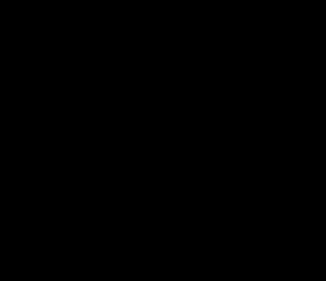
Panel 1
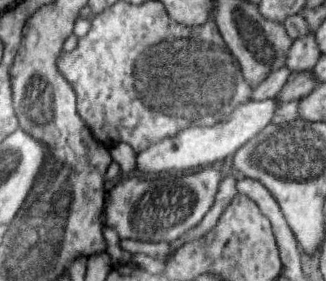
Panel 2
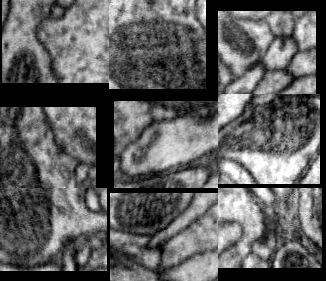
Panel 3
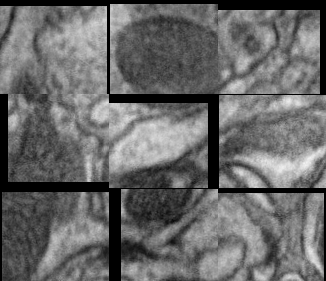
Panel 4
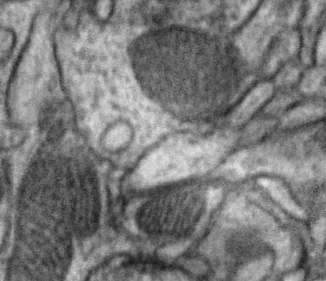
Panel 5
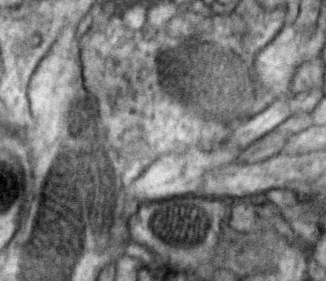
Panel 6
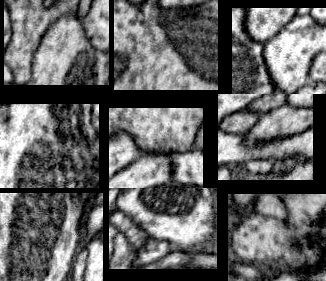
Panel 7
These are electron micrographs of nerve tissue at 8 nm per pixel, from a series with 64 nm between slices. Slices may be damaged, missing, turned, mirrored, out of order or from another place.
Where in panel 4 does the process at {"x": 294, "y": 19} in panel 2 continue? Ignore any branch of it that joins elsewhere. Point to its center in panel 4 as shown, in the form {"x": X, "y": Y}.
{"x": 286, "y": 29}

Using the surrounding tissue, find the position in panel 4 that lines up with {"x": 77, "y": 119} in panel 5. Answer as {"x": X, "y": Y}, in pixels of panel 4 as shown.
{"x": 62, "y": 94}

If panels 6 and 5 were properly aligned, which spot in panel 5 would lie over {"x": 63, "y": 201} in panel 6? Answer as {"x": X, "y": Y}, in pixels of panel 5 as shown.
{"x": 44, "y": 209}

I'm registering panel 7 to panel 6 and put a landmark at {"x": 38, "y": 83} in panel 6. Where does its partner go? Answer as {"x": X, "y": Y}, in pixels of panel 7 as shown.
{"x": 43, "y": 47}

